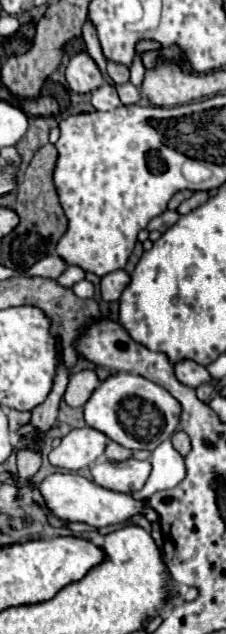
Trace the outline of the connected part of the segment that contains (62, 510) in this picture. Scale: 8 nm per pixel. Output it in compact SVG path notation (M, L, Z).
M54 473L40 483L40 491L46 499L46 507L64 521L82 521L92 527L106 527L106 525L124 523L136 515L144 515L150 523L158 523L160 519L156 511L152 511L146 499L134 499L128 493L116 493L116 491L104 489L76 473Z

